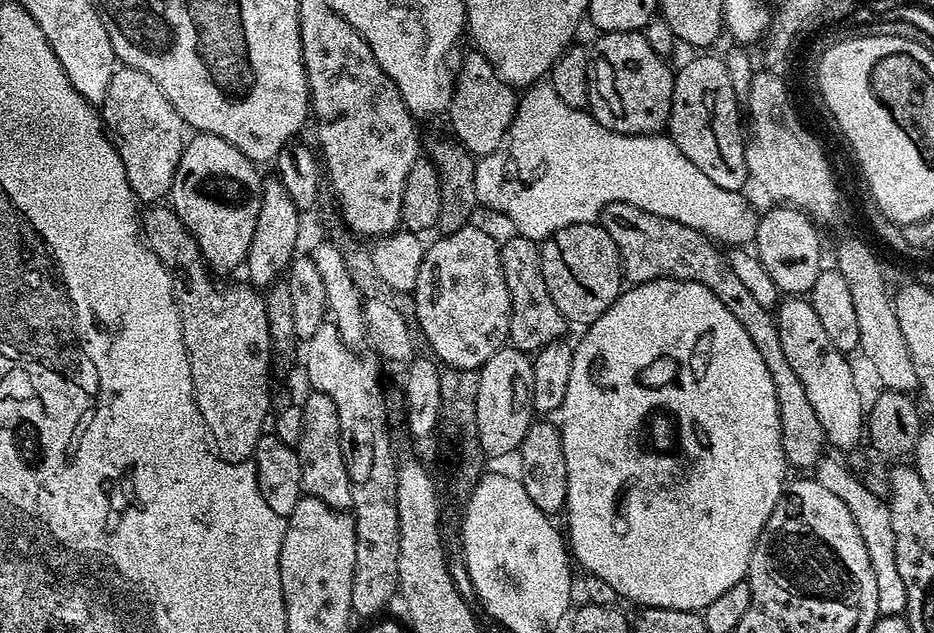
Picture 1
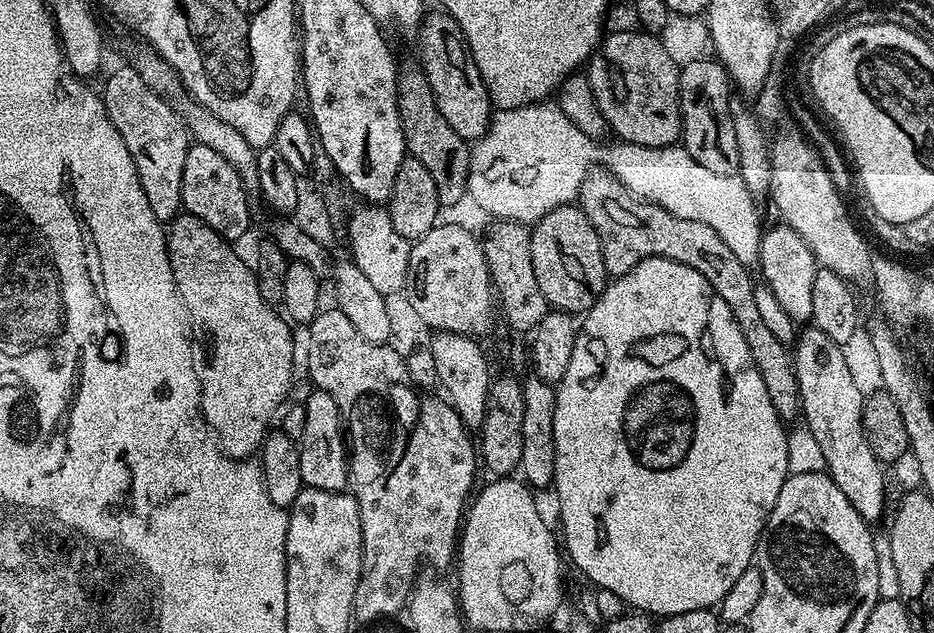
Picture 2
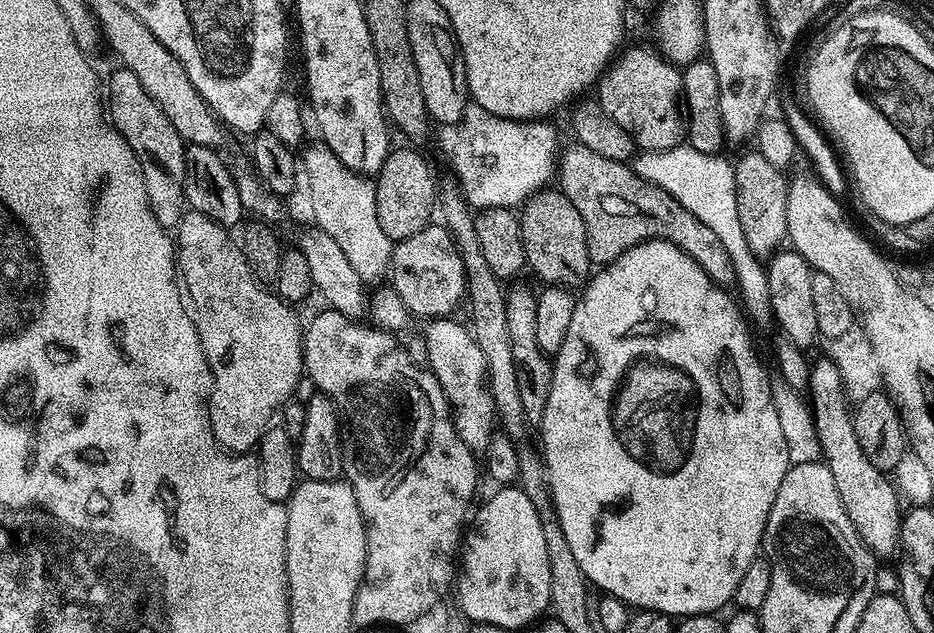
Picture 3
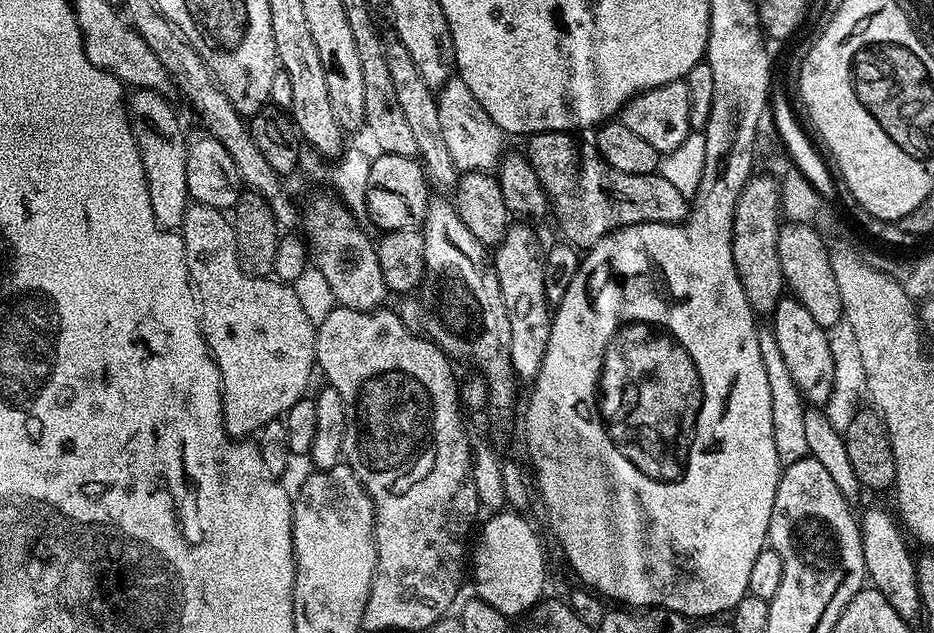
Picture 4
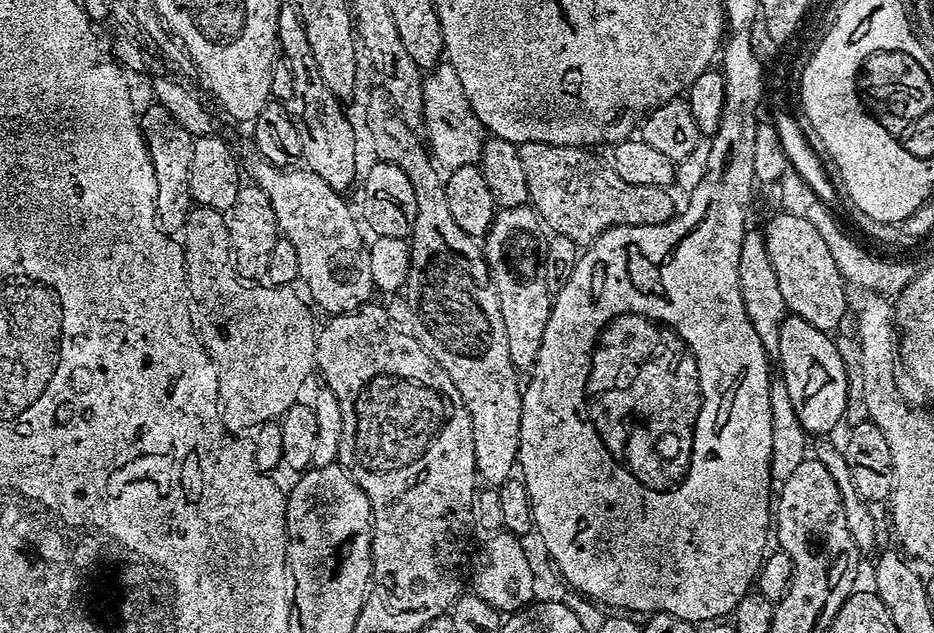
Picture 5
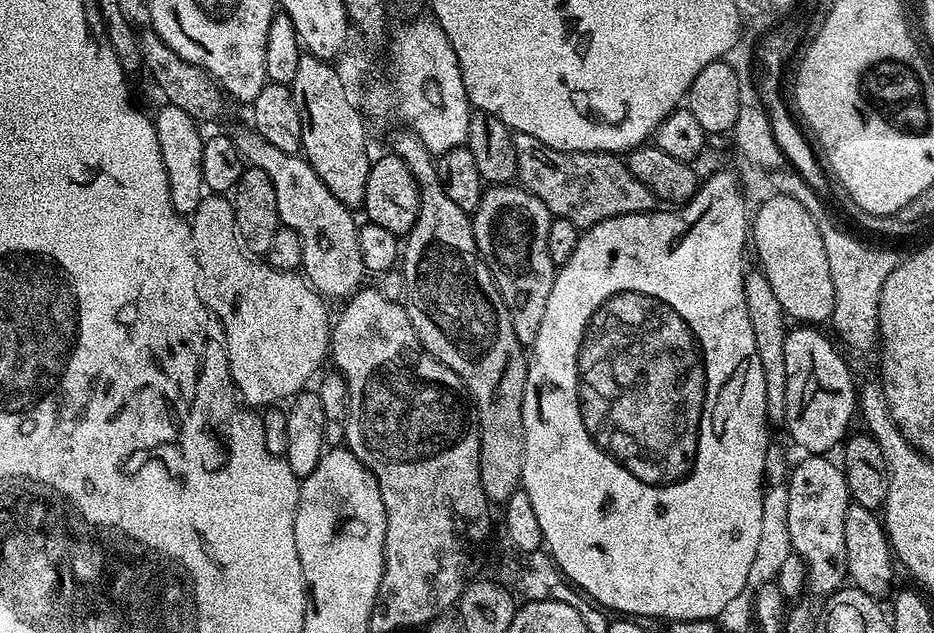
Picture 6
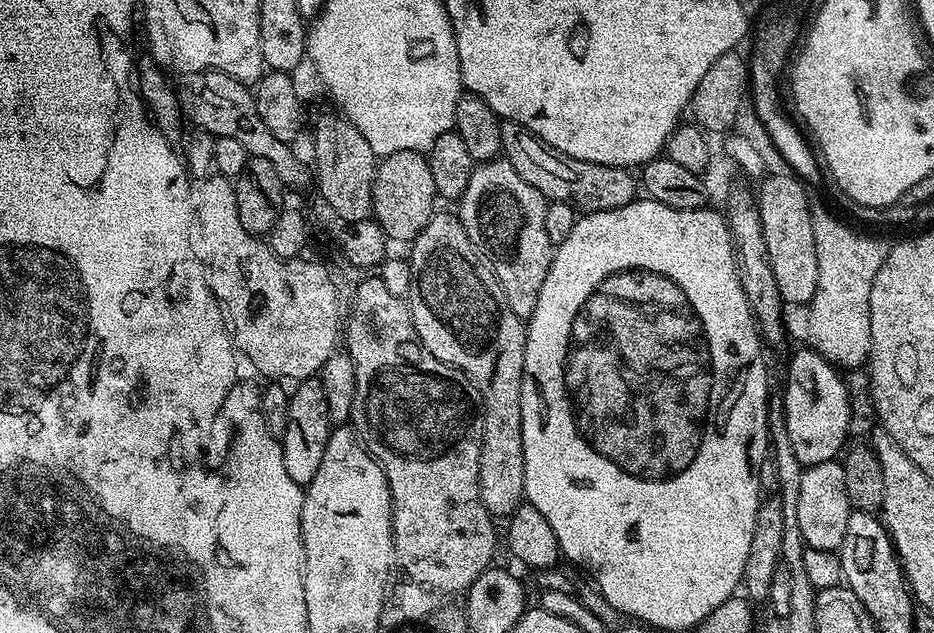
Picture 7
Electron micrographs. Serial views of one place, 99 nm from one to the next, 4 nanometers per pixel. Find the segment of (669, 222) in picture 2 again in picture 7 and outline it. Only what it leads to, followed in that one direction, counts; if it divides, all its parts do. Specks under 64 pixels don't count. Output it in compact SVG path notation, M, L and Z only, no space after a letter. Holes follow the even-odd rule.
M501 120L500 129L502 130L503 155L514 166L514 170L518 170L518 174L522 178L526 178L526 182L530 182L530 186L534 186L534 190L541 192L549 201L566 202L581 213L587 214L614 210L618 206L626 206L630 201L637 199L638 180L637 177L636 180L632 177L633 173L629 169L602 166L598 162L586 162L582 158L570 158L566 154L557 152L550 145L542 143L529 128L513 120Z

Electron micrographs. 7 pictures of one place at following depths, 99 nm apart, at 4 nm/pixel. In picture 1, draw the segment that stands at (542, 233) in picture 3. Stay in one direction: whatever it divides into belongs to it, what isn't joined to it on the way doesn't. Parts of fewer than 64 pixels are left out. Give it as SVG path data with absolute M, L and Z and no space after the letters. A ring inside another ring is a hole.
M598 222L571 224L558 230L540 244L540 261L542 278L546 278L546 290L554 306L573 325L593 324L620 296L622 265L618 246Z

